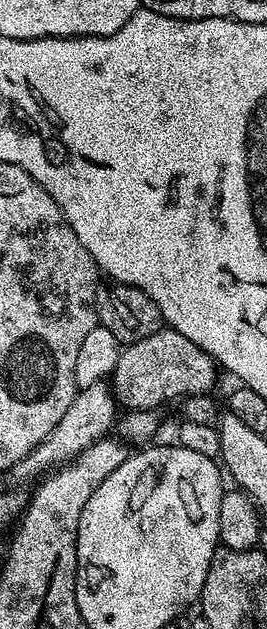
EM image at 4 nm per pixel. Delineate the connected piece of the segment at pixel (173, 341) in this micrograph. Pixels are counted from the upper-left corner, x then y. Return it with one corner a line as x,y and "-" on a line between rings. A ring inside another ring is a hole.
164,327
149,339
126,346
117,359
117,367
109,378
115,400
124,410
158,410
166,401
178,402
185,397
210,394
215,385
217,363
197,343
185,339
176,329

